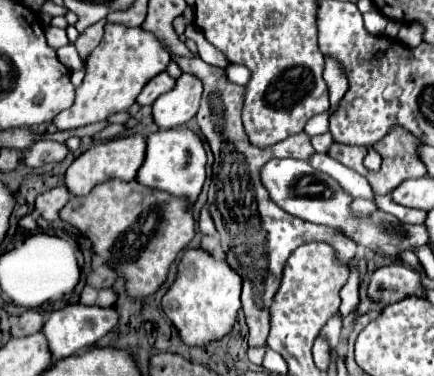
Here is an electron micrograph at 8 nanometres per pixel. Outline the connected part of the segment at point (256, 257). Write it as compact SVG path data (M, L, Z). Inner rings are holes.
M172 57L182 71L192 71L194 75L198 75L204 83L204 95L202 95L202 105L200 105L200 111L196 115L198 119L198 125L200 125L200 131L202 135L206 137L212 153L214 153L214 175L212 175L212 183L210 183L210 191L208 191L208 205L210 205L210 215L214 219L214 225L216 225L216 231L220 233L220 243L222 243L222 249L226 253L226 261L234 267L234 271L242 277L242 311L246 315L246 325L250 327L250 339L248 343L250 345L262 345L266 343L266 335L270 331L270 323L268 323L268 309L270 309L270 301L272 301L272 295L276 293L278 289L278 283L280 283L280 277L282 277L282 267L286 263L286 259L290 257L290 253L304 245L304 243L310 243L310 241L326 241L330 243L338 255L340 255L340 261L348 261L356 255L356 249L358 245L352 243L352 239L348 239L342 231L336 231L336 229L330 229L330 227L324 227L324 225L316 225L316 223L308 223L304 219L298 219L298 217L292 217L290 213L282 211L268 195L268 191L262 187L260 183L260 167L274 159L274 157L294 157L294 159L308 159L314 149L310 145L310 137L306 133L298 133L298 135L292 135L290 139L286 141L280 141L272 147L252 147L252 143L248 143L248 135L244 131L244 125L242 125L242 117L240 117L240 111L242 111L242 95L244 95L244 87L242 85L236 85L236 83L230 83L226 79L226 73L224 69L220 67L214 67L214 65L208 65L204 63L202 59L186 59L186 57Z

